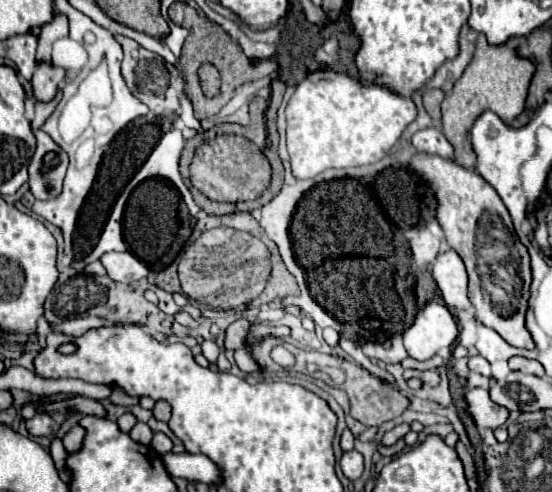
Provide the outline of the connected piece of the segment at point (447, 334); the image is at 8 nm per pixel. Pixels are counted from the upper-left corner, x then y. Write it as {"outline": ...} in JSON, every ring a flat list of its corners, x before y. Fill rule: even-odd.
{"outline":[[426,301,416,313,412,327,404,333,404,347,412,359,426,361,432,355,442,357,450,353,458,337,458,327,446,305]]}

